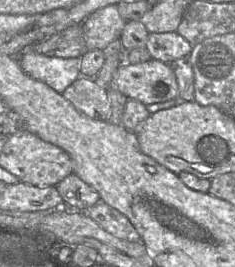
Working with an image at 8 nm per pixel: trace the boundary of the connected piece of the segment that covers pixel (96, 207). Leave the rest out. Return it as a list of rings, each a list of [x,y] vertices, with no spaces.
[[[103,200],[82,211],[86,216],[98,223],[104,230],[117,238],[128,241],[140,241],[141,237],[121,212],[111,207]]]

